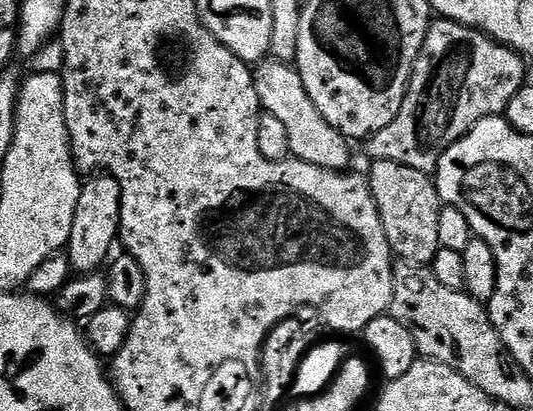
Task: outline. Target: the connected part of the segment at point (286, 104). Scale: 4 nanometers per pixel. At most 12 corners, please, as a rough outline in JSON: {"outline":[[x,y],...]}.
{"outline":[[292,64],[253,69],[262,110],[296,160],[350,168],[350,142],[319,115]]}

